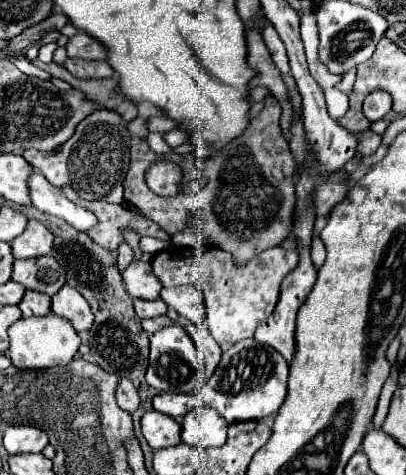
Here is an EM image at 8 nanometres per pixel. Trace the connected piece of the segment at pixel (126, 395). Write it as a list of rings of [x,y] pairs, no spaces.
[[[122,379],[122,381],[120,381],[120,385],[118,385],[118,389],[116,389],[116,401],[118,401],[118,405],[120,405],[124,411],[128,411],[128,413],[132,413],[132,411],[138,409],[138,405],[140,405],[138,391],[136,391],[136,387],[132,385],[130,379]]]

